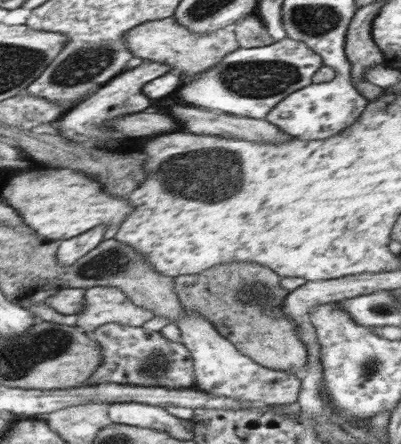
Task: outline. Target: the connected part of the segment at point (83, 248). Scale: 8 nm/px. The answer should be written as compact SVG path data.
M101 224L101 227L93 227L91 231L85 231L85 235L77 235L73 239L61 241L59 249L56 250L57 261L63 266L73 265L104 240L105 231L107 224Z

